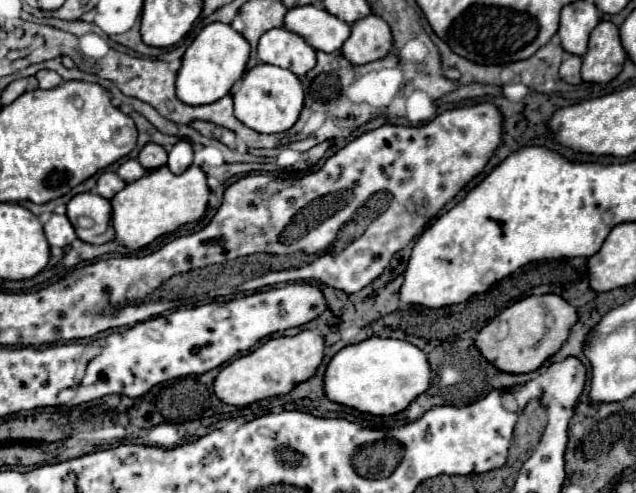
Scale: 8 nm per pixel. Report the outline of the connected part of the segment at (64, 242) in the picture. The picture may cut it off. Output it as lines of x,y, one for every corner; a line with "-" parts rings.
60,214
50,216
50,220
44,224
44,234
50,246
60,246
60,248
70,246
70,242
76,238
74,226
70,224
68,216
60,216

